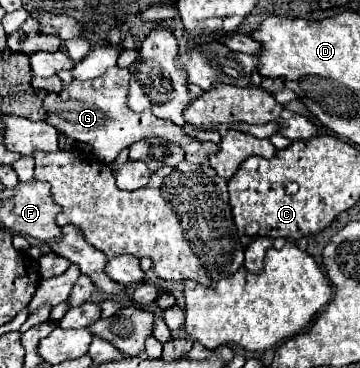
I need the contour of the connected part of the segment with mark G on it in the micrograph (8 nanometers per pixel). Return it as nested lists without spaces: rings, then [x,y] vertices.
[[[113,66],[109,68],[103,76],[95,80],[73,80],[71,84],[65,84],[59,94],[47,94],[43,106],[49,112],[47,122],[61,130],[65,136],[77,140],[77,142],[87,142],[95,150],[95,156],[111,164],[117,154],[123,148],[129,148],[131,144],[143,140],[143,138],[161,138],[165,142],[177,144],[185,150],[185,158],[193,164],[205,164],[211,154],[217,154],[219,146],[213,142],[199,142],[191,136],[187,136],[181,126],[157,118],[151,110],[143,112],[133,112],[127,106],[127,94],[129,94],[129,70]]]

